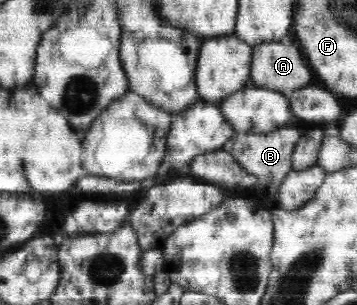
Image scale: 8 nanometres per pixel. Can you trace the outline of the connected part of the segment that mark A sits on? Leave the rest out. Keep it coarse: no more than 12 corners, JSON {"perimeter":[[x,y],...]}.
{"perimeter":[[290,33],[253,46],[250,85],[290,93],[313,70]]}

